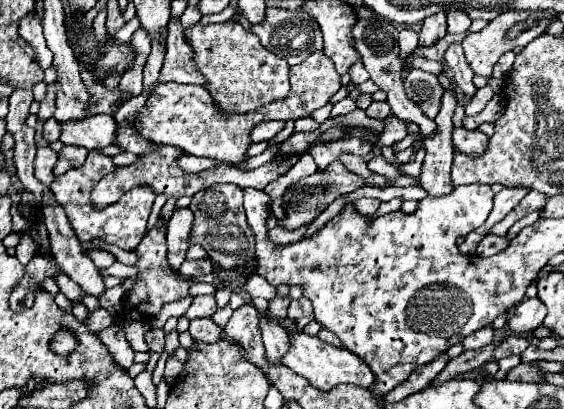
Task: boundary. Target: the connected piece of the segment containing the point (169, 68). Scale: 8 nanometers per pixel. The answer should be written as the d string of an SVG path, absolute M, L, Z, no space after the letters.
M179 19L169 21L169 35L167 35L167 53L165 53L165 65L161 69L161 77L157 83L175 81L175 83L191 83L207 87L207 81L203 73L193 65L193 51L187 39L183 37L183 27Z

